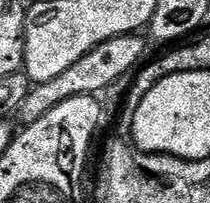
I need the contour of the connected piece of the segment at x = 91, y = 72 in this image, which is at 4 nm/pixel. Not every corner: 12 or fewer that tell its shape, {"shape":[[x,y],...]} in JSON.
{"shape":[[137,33],[102,41],[66,73],[35,84],[18,119],[75,95],[99,96],[145,58]]}

